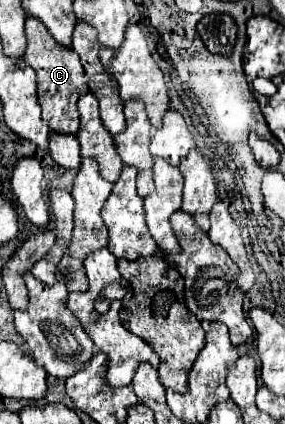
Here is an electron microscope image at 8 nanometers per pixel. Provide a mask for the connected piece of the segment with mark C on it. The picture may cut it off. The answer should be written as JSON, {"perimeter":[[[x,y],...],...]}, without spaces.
{"perimeter":[[[36,16],[26,18],[26,38],[28,38],[28,44],[22,58],[26,64],[34,68],[38,76],[38,102],[42,108],[42,120],[46,120],[50,130],[54,132],[76,134],[78,122],[80,122],[76,112],[76,102],[82,94],[88,92],[88,82],[86,82],[78,54],[72,48],[60,46]]]}

